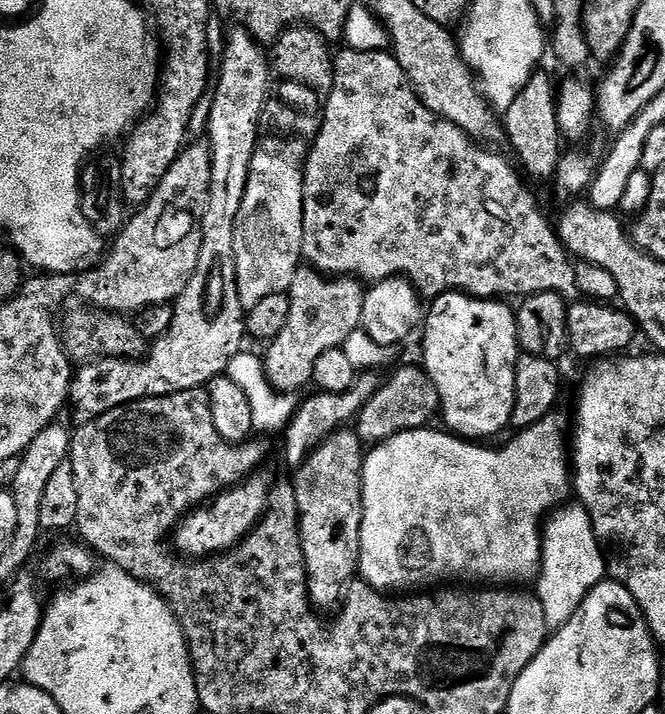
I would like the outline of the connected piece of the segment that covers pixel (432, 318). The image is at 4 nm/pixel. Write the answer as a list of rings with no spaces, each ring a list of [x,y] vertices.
[[[444,290],[439,293],[440,297],[433,302],[432,305],[427,305],[426,315],[422,320],[422,333],[424,332],[424,361],[422,367],[428,373],[428,377],[432,380],[432,385],[436,388],[436,398],[439,407],[444,408],[444,424],[451,435],[461,437],[473,442],[484,442],[487,436],[496,436],[505,427],[511,425],[512,415],[514,414],[514,402],[516,401],[516,364],[519,362],[522,355],[520,339],[518,338],[518,330],[516,329],[516,313],[511,303],[505,302],[500,298],[491,300],[481,300],[479,296],[473,296],[464,290]]]

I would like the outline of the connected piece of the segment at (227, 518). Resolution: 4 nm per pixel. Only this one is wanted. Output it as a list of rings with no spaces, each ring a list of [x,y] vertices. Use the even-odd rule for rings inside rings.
[[[253,474],[244,483],[221,492],[207,506],[189,512],[174,529],[175,551],[185,558],[223,554],[241,544],[256,529],[257,524],[265,519],[267,508],[268,484],[260,474]]]

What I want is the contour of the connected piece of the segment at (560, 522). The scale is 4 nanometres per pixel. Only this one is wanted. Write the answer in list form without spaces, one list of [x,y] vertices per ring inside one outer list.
[[[569,502],[547,517],[542,528],[544,545],[540,555],[540,574],[534,595],[542,602],[549,629],[561,628],[582,606],[582,602],[606,579],[602,542],[597,538],[592,519],[578,502]]]

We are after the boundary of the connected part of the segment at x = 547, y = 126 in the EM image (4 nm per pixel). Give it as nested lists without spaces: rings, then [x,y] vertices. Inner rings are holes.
[[[537,70],[532,73],[532,76],[528,80],[526,86],[516,96],[514,102],[511,103],[508,109],[505,109],[502,124],[504,127],[505,139],[508,138],[515,154],[518,156],[517,161],[523,168],[523,171],[529,176],[536,178],[553,177],[556,173],[556,167],[560,163],[562,155],[562,147],[560,148],[560,140],[562,141],[562,133],[557,126],[557,114],[556,114],[556,90],[549,76],[544,73],[544,70]]]

